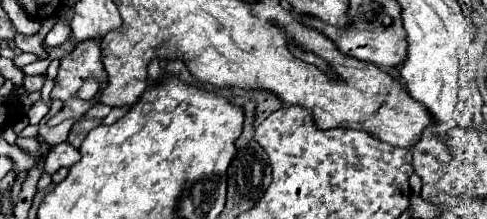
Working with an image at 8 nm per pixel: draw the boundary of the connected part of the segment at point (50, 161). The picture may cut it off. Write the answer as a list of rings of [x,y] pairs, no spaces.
[[[65,140],[65,142],[61,142],[61,144],[57,144],[57,146],[53,146],[53,148],[49,150],[49,154],[47,154],[47,158],[45,158],[45,168],[43,168],[43,172],[47,172],[47,174],[53,176],[59,168],[71,168],[77,160],[79,160],[79,150],[73,148],[73,146]]]

